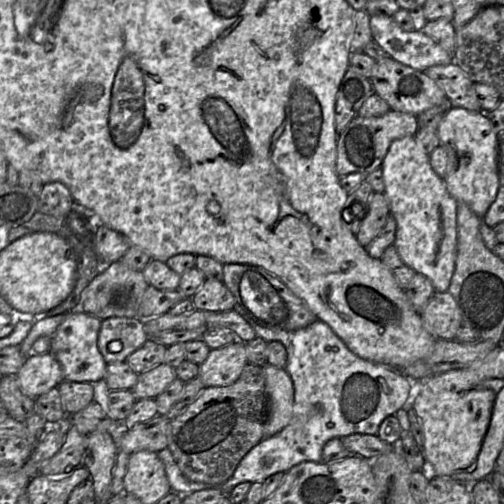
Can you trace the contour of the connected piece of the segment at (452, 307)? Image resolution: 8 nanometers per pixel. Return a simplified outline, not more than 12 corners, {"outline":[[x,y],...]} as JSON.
{"outline":[[435,291],[420,315],[436,339],[455,340],[462,312],[448,291]]}

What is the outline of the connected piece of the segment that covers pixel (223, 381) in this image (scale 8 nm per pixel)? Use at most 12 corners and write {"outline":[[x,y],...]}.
{"outline":[[245,343],[211,349],[199,365],[206,387],[233,384],[248,363]]}

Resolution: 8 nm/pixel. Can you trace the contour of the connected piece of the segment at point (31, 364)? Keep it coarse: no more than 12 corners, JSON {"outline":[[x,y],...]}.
{"outline":[[51,352],[31,353],[15,378],[36,398],[57,387],[63,371]]}

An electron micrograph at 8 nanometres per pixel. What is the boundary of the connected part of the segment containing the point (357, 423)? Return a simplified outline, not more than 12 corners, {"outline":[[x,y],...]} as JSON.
{"outline":[[323,321],[250,323],[287,352],[293,417],[262,439],[229,495],[351,434],[377,435],[412,381],[354,354]]}

